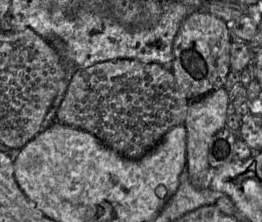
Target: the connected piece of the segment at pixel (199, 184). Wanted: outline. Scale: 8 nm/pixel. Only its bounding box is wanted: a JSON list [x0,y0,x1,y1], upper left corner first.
[184,87,229,189]

